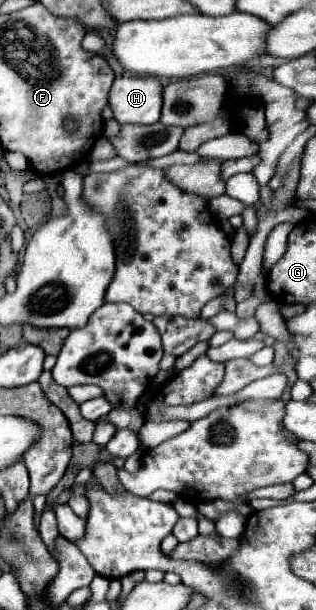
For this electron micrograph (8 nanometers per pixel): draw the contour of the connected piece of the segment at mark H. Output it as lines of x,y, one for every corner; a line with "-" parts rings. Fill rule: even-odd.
115,77
109,105
119,123
151,125
161,117
163,87
155,77

